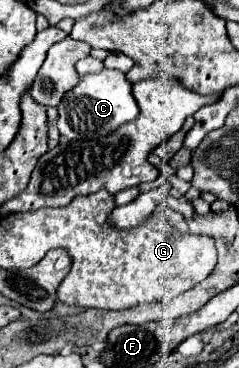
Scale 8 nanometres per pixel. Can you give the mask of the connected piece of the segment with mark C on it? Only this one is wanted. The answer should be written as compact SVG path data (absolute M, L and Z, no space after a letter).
M101 70L99 74L87 74L79 78L79 84L65 94L65 100L59 104L57 128L61 136L69 140L91 140L111 134L121 124L127 124L139 116L139 106L133 96L133 84L121 70Z

